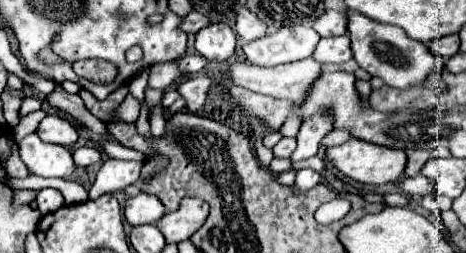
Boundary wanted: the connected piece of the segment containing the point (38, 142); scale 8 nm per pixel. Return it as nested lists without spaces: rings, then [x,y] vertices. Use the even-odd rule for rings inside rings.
[[[35,132],[19,142],[19,154],[29,172],[41,178],[69,178],[75,172],[71,152],[59,144],[43,142]]]

